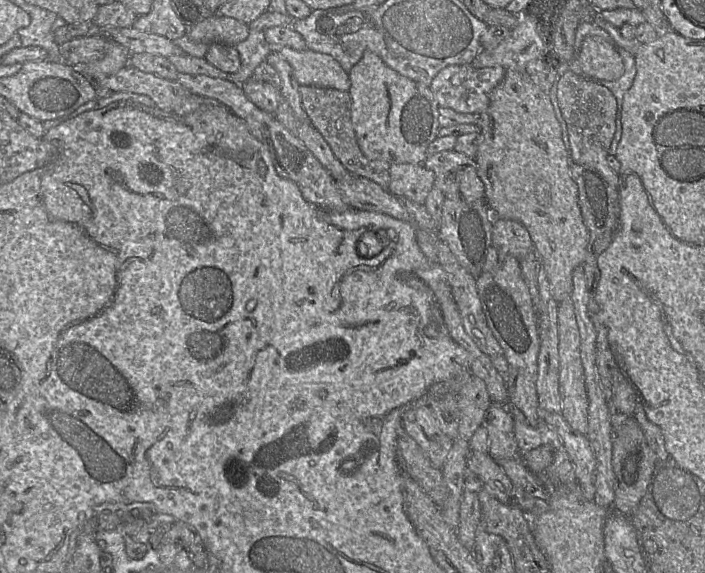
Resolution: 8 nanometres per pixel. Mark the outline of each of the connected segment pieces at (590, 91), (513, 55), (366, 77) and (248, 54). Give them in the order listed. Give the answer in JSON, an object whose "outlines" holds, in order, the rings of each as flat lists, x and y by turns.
{"outlines":[[[567,70,559,78,557,86,559,107,569,133,572,162,598,170,613,187,618,188,619,174,607,162,616,130,616,97,607,87,572,70]],[[526,11,519,15,519,22,511,29,506,39,493,49,481,49,471,64,476,68,502,66,506,70,525,71,527,63,531,60,542,58,544,55,548,58,551,53,548,47,550,47,548,29,535,14]],[[368,50,351,68,349,78,351,120,363,154,390,164,424,164,427,148,438,137,440,128,440,106,430,86,399,74]],[[249,29,249,35,246,40,234,46,239,53,241,60,240,69,230,75,229,80,242,85,251,78,256,67,266,61,267,56,272,50,272,46,266,41,264,32]]]}

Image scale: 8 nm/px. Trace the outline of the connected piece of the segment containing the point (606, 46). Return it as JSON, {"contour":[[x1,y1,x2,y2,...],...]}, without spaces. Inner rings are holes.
{"contour":[[587,36,577,54,583,72,593,79,614,81,624,73,621,55,615,46,599,36]]}

